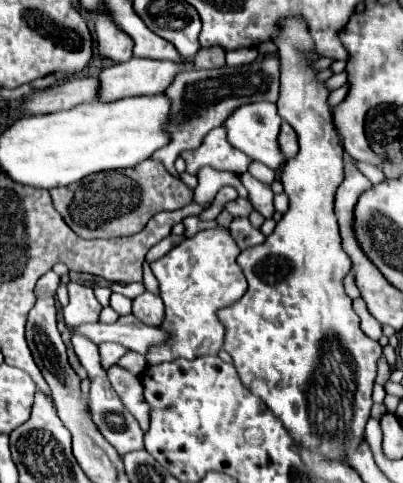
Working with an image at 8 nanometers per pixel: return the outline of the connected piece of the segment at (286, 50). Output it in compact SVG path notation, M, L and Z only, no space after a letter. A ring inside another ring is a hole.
M288 16L280 20L280 34L276 36L278 46L278 58L280 58L280 98L276 102L278 114L296 130L300 152L290 158L282 168L282 184L284 192L290 200L290 206L282 220L276 224L276 230L266 238L264 244L252 246L240 252L238 264L244 270L244 276L248 280L248 290L240 298L240 302L222 308L220 320L226 326L226 340L224 350L234 358L234 366L238 370L238 376L242 384L252 390L268 408L270 412L282 420L282 424L288 428L288 432L300 442L302 446L308 446L310 450L316 450L328 458L336 458L344 462L344 454L348 450L354 450L362 438L364 438L364 426L370 418L372 408L372 386L378 372L378 360L382 358L382 346L368 338L360 330L360 318L352 310L352 300L344 292L344 276L352 268L350 256L342 248L342 236L338 228L338 220L334 214L334 194L338 186L344 180L344 148L340 144L340 136L336 132L334 120L332 120L332 108L328 106L328 94L330 90L324 86L324 82L318 80L318 70L314 68L316 46L308 32L308 24L300 16ZM336 338L336 360L340 364L340 376L328 376L320 378L320 426L312 426L310 416L310 384L314 382L314 370L322 368L322 362L326 366L326 342ZM342 366L348 366L348 370L354 366L354 396L350 406L346 408L342 404L344 396L348 396L348 386L344 388L344 376Z

